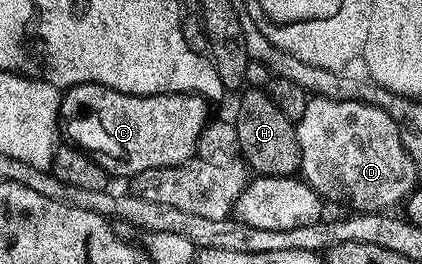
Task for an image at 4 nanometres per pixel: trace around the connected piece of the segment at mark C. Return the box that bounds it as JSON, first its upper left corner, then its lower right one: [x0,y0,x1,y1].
[60,85,211,177]

